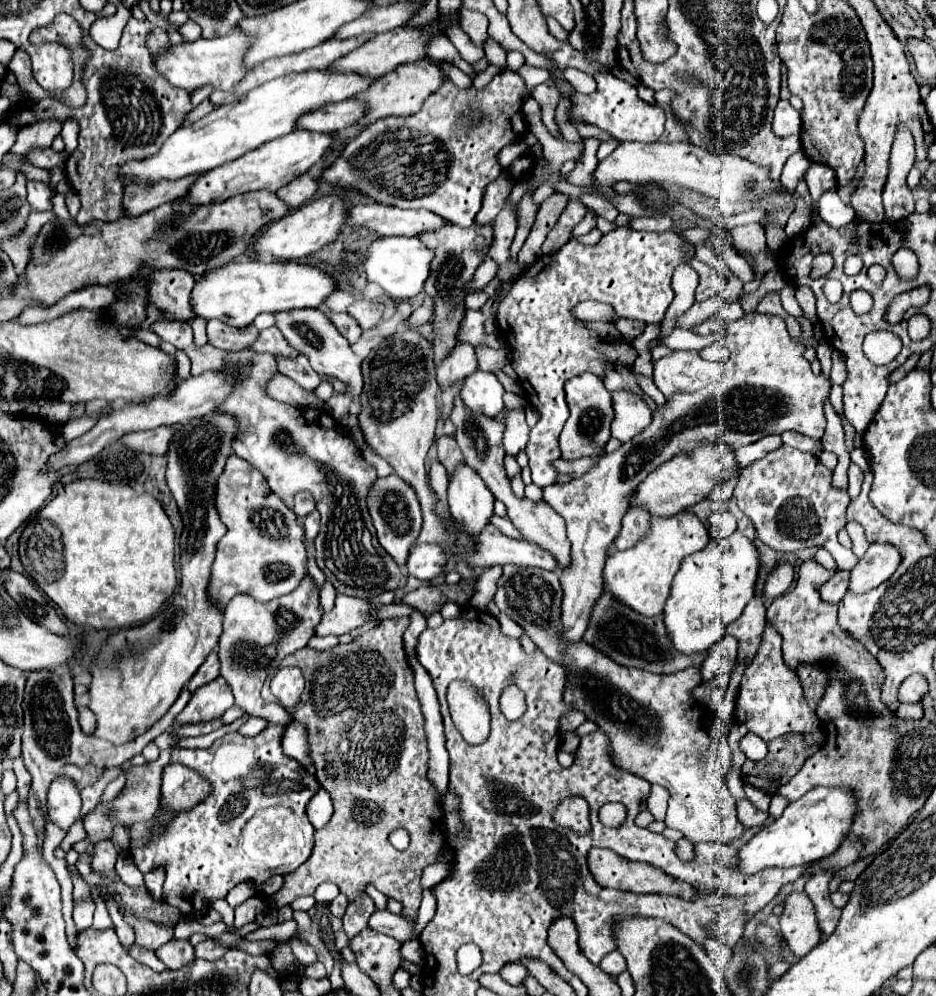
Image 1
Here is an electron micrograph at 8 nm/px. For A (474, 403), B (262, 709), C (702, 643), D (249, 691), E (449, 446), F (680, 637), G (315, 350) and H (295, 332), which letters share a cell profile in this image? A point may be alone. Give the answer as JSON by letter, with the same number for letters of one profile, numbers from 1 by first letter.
{"A":1,"B":2,"C":3,"D":2,"E":4,"F":3,"G":5,"H":5}

